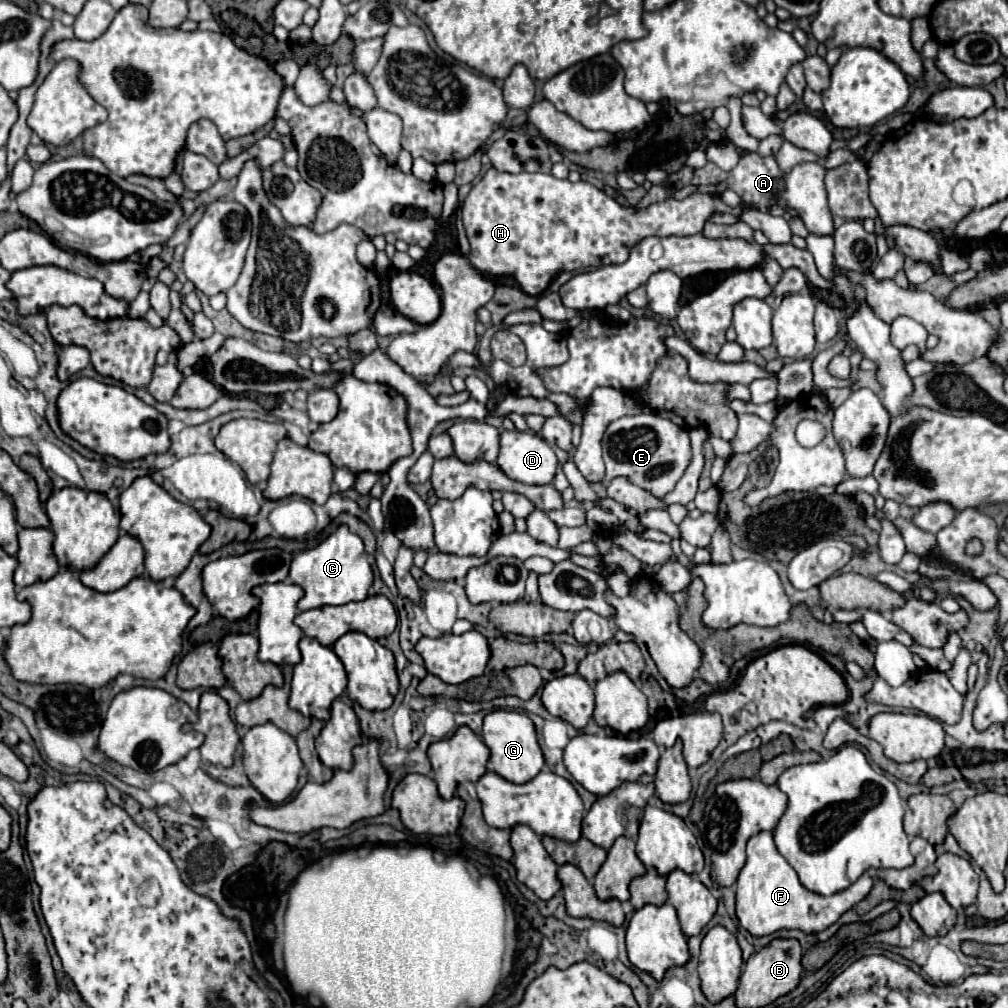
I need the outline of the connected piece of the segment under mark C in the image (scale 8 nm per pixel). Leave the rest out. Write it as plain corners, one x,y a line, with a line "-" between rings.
340,526
332,536
312,550
304,550
294,556
290,566
290,582
304,590
304,598
298,602
298,610
312,610
320,606
338,606
354,600
364,600
372,586
372,568
368,564
362,540

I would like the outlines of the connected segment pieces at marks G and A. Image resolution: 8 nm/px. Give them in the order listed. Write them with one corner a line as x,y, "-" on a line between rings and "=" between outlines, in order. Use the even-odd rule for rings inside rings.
494,710
486,714
482,742
490,748
490,762
494,766
494,772
498,772
504,780
510,780
514,784
526,784
544,768
544,758
536,740
536,730
526,714
514,710
=
748,152
744,156
740,156
740,162
734,170
724,172
720,170
716,164
708,162
704,168
698,168
690,180
690,184
682,186
682,188
668,188
668,186
652,186
646,196
638,202
636,208
648,208
650,204
658,204
662,200
668,198
676,198
676,200
684,200
686,196
694,194
694,192
702,192
702,194
712,194
712,196
720,196
724,190
734,190
742,204
764,210
770,208
770,204
778,204
780,208
788,210
792,216
802,218
804,226
808,228
808,232
812,234
832,234
834,232
834,222
832,222
832,214
826,202
826,190
824,190
824,166
820,166
818,162
806,162
806,164
798,164
796,168
792,168
792,172
782,172
776,158
774,156
760,156
758,152

